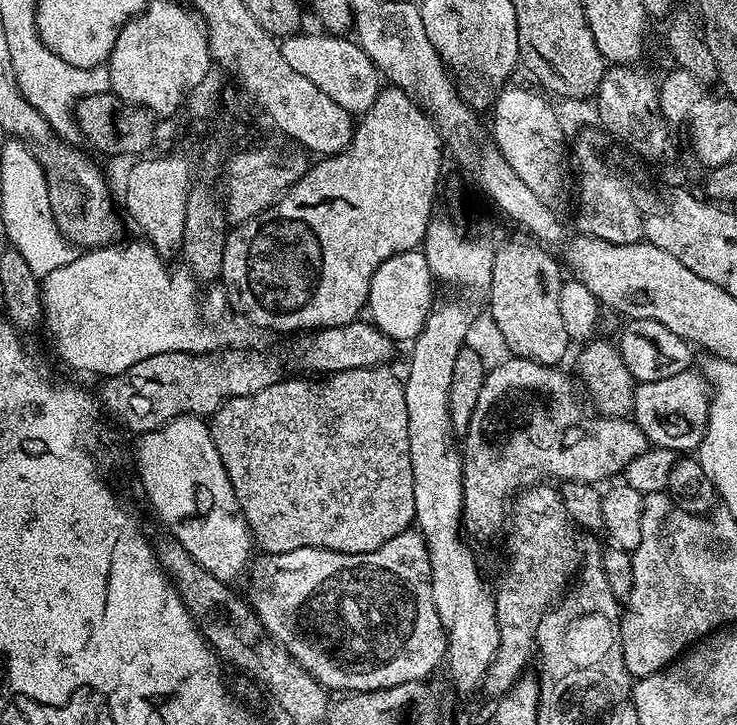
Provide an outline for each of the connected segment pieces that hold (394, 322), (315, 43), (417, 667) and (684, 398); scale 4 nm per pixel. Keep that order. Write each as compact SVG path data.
M423 251L397 252L395 256L382 262L382 266L378 266L378 270L374 270L370 278L366 312L371 323L393 342L415 340L426 322L428 313L434 307L432 284L434 285L434 277L428 270Z
M324 32L304 33L289 35L279 43L286 62L350 114L358 116L367 112L382 86L380 73L370 57L349 37Z
M419 531L398 534L390 538L390 542L378 546L378 550L362 554L303 548L258 556L250 564L247 603L258 610L259 616L264 616L268 628L276 628L279 647L329 693L347 693L348 684L382 690L402 682L427 681L428 675L445 659L446 633L436 608L428 608L432 567L428 547Z
M696 370L661 380L645 380L636 385L631 419L644 432L649 445L669 448L677 454L692 454L699 449L708 425L709 399L708 381Z

